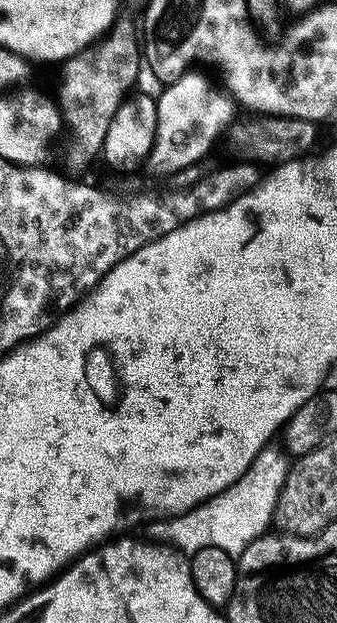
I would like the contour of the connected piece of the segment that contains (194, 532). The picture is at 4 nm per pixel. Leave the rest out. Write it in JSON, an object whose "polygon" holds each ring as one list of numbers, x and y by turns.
{"polygon":[[280,443,266,444,263,450,259,450,248,470,238,480,231,482,227,490,215,494,210,500,203,501,183,514,150,523,148,535,154,541,171,544,186,554,207,550,207,546,216,546,234,558,241,556,243,550,255,542,255,538,265,535,272,525,269,523,274,523,283,483,281,452,283,453,283,448]]}

